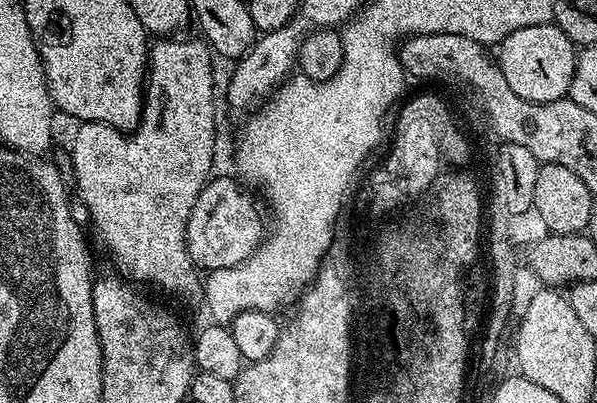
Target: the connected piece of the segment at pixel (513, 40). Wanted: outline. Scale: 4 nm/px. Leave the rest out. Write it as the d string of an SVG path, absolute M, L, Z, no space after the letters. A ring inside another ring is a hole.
M556 22L515 29L515 33L508 35L499 45L499 51L499 66L503 77L507 77L511 93L523 97L523 101L546 103L568 96L579 51Z

